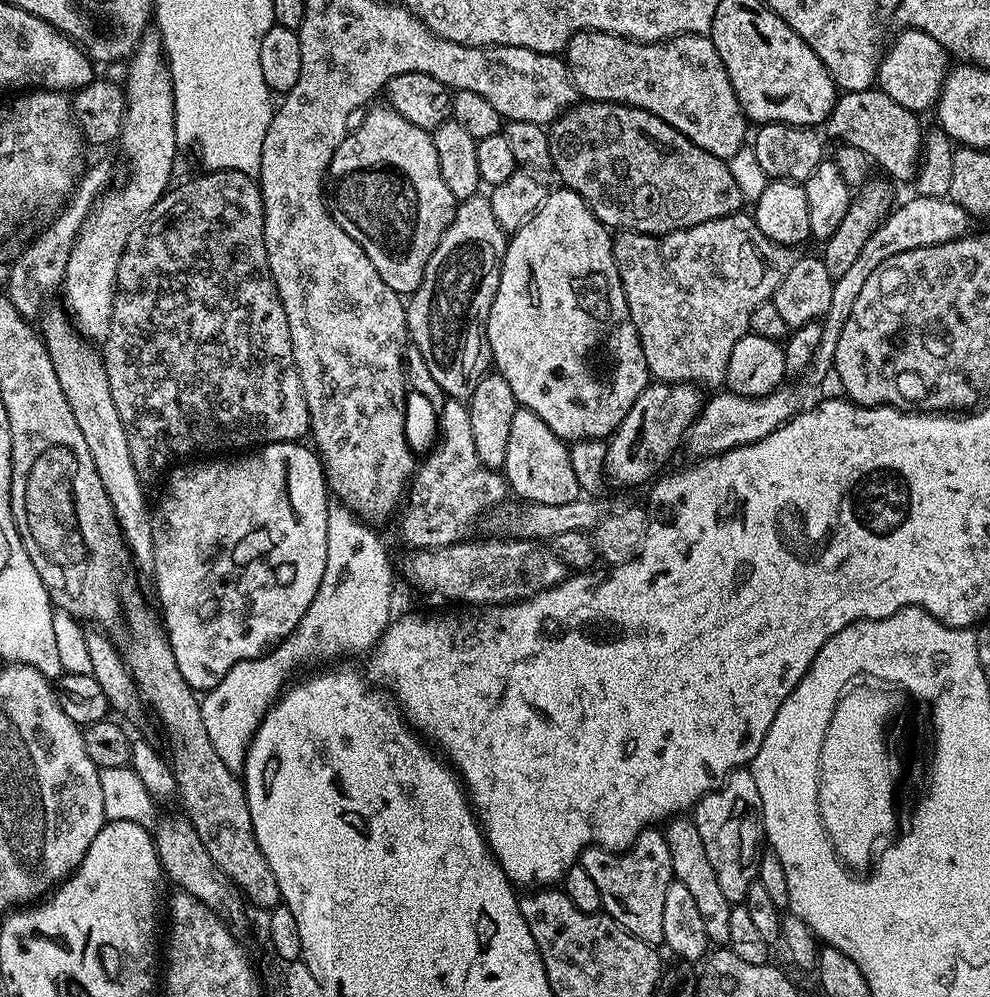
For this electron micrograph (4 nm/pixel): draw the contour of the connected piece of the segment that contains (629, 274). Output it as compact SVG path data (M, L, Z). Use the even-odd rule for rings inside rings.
M741 210L739 212L735 212L734 214L730 214L726 218L714 218L710 222L704 222L699 224L698 226L690 226L686 230L678 230L677 232L672 232L668 236L661 237L651 236L650 234L638 234L637 232L620 232L619 235L615 237L612 241L612 253L616 258L616 265L618 266L618 270L620 271L620 281L622 282L622 290L626 294L626 306L630 310L630 318L634 322L634 330L638 334L638 342L642 346L642 354L646 358L646 366L648 367L649 377L653 381L659 382L661 384L694 384L697 386L705 386L704 384L720 384L723 385L728 378L728 367L730 366L730 354L734 350L734 342L738 342L742 339L743 336L749 335L748 327L750 326L750 314L754 314L754 310L758 306L762 306L763 304L769 303L771 301L772 296L778 290L778 286L782 282L782 278L786 278L786 274L790 274L790 270L794 270L794 266L797 262L800 261L802 252L799 247L790 245L790 244L779 244L778 242L774 242L770 238L766 238L766 234L762 234L762 230L758 230L758 226L756 225L755 219L751 215L748 216L746 214L747 211Z

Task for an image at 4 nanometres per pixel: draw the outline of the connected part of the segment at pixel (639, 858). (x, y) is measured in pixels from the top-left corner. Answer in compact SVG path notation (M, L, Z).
M653 826L646 829L642 834L638 834L638 838L629 848L618 852L595 846L587 848L580 855L578 864L585 868L591 880L598 886L598 894L602 894L600 906L607 915L614 917L627 932L634 934L634 938L653 946L663 945L662 909L666 903L666 886L670 886L674 877L670 862L670 846L666 846L666 838L659 827Z

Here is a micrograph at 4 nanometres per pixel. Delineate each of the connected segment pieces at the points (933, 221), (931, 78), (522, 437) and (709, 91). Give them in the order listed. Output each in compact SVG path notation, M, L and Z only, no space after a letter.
M916 194L904 204L898 204L885 217L883 223L866 240L866 245L862 246L854 263L864 264L864 268L873 273L886 258L893 257L894 254L957 240L971 231L971 224L974 224L974 218L969 212L947 197L924 197Z
M904 28L892 40L892 45L887 45L886 51L879 57L876 70L876 84L880 91L894 98L898 106L906 106L906 110L917 114L924 114L924 111L935 109L936 102L940 98L940 91L944 85L944 75L950 67L950 53L944 49L934 38L930 38L928 32L917 28Z
M517 407L510 426L510 443L506 446L506 462L502 475L509 489L516 492L529 505L545 503L546 506L561 506L574 502L582 496L578 478L574 478L574 466L570 466L569 445L561 440L538 414Z
M579 32L570 38L566 63L584 100L608 100L646 110L725 162L745 147L750 121L707 35L675 36L658 44L641 44L609 32Z

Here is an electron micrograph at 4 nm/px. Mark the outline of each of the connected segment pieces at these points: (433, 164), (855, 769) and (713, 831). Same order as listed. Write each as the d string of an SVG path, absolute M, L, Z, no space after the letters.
M380 103L367 109L362 126L359 126L353 132L349 132L338 146L338 150L328 167L326 203L334 222L338 222L338 226L342 226L342 230L346 230L346 234L350 234L350 238L354 238L354 242L358 242L358 246L362 246L362 250L366 250L366 258L370 258L370 262L374 262L374 270L378 270L378 274L382 274L382 282L386 282L386 286L390 286L390 290L401 294L411 294L422 282L426 266L430 262L442 234L450 226L458 202L454 198L454 194L450 194L450 189L446 186L445 180L442 179L442 170L438 170L438 153L434 150L431 131L414 126L414 122L406 122L406 118L402 118L402 114L398 114L398 110L389 107L387 103Z
M880 693L852 694L840 706L824 746L824 817L820 821L837 857L853 870L867 869L873 863L876 843L883 836L891 837L898 828L898 821L892 817L889 796L894 766L888 766L888 758L882 746L882 724L890 707L888 697L880 696Z
M737 770L730 773L719 788L698 801L694 819L702 838L702 846L706 846L710 866L714 866L714 875L718 878L722 894L726 894L733 906L742 904L750 886L757 883L761 855L766 848L762 798L751 771Z

